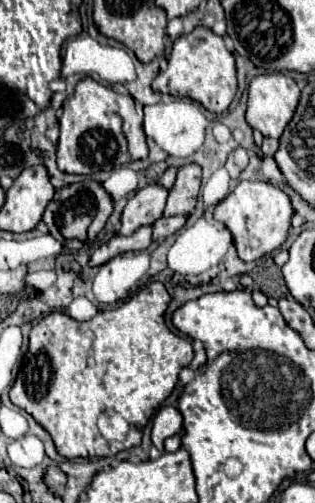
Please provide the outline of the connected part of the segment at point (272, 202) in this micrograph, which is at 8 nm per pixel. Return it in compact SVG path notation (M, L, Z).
M249 180L239 182L233 188L233 192L229 192L229 196L215 206L213 212L213 218L217 222L223 222L231 230L233 244L243 262L259 260L261 256L279 248L287 238L291 216L293 216L291 200L283 190L275 188L269 182L249 182Z

